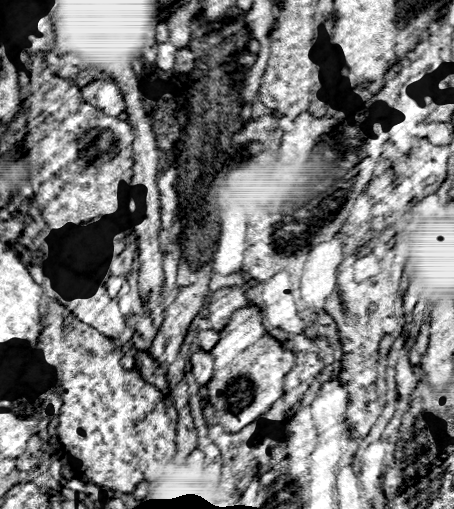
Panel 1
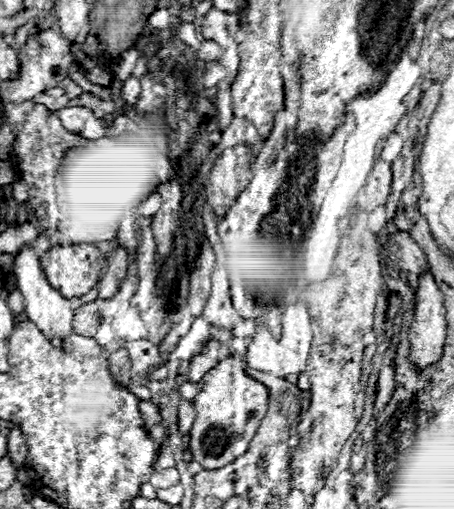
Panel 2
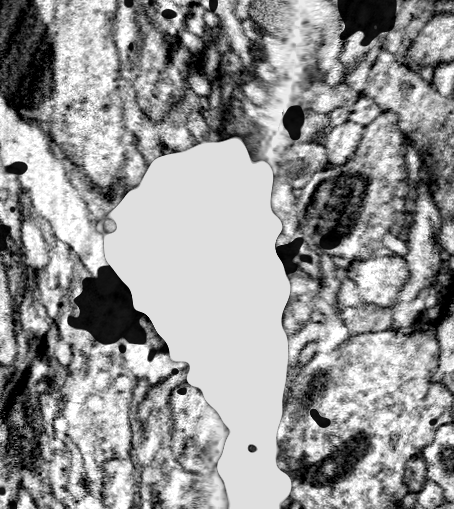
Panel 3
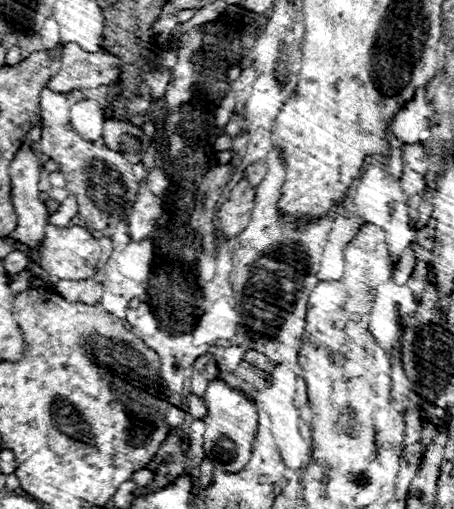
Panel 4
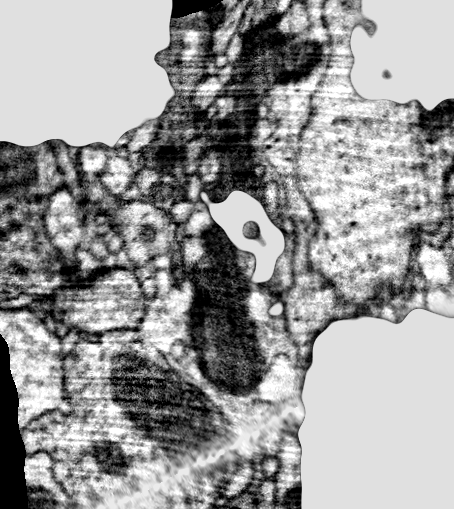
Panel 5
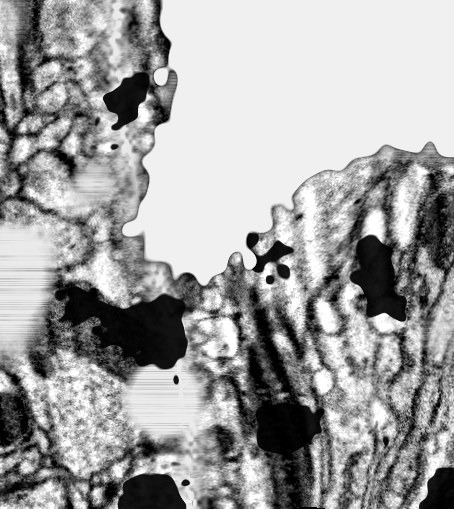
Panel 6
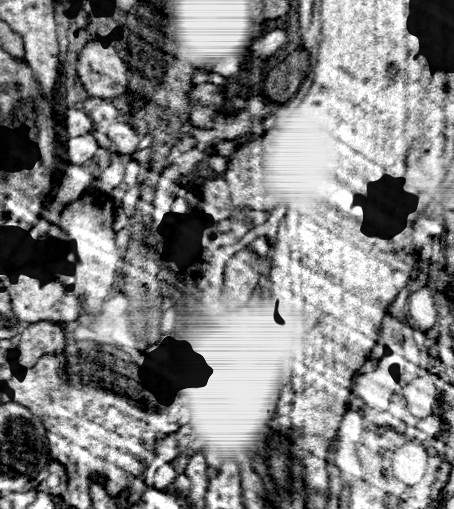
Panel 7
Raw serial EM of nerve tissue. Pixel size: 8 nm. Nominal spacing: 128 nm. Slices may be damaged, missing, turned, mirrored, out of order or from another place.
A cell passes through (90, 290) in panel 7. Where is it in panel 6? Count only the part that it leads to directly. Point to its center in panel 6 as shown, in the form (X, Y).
(50, 185)

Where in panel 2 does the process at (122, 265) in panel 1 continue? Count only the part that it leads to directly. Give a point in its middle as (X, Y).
(117, 274)

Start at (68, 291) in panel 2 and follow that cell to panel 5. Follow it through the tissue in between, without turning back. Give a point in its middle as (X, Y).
(113, 300)

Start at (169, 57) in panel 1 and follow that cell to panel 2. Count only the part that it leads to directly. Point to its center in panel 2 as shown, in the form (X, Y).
(131, 88)

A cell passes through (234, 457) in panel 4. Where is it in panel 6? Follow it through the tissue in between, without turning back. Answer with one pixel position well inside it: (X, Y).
(218, 439)

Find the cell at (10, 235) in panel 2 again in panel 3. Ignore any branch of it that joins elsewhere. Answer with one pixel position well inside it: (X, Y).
(393, 244)

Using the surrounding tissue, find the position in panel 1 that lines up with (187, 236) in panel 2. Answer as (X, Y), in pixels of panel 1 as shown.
(202, 211)

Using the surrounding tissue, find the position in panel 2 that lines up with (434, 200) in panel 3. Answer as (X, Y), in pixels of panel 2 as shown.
(0, 180)

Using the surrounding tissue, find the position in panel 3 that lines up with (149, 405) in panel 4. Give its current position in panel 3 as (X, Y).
(286, 425)

